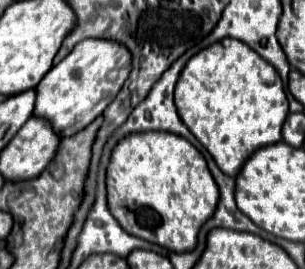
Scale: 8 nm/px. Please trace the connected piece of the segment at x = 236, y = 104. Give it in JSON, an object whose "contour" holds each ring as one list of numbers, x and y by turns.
{"contour":[[222,39,196,53,180,73,174,99,184,125,208,149,218,167,230,177,240,173,246,159,250,159,256,149,282,141,282,125,288,117,288,99,282,79,268,61,264,61,246,43,240,43,236,39]]}

